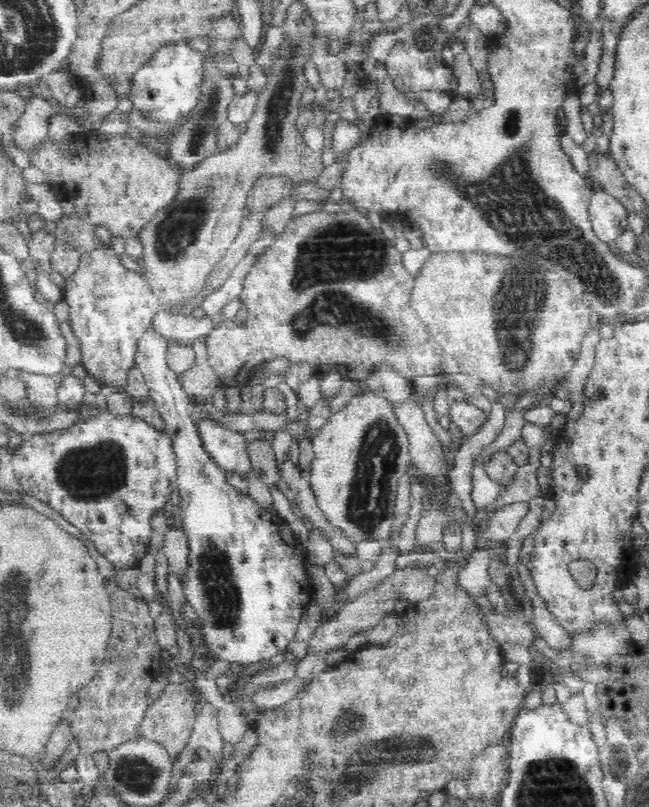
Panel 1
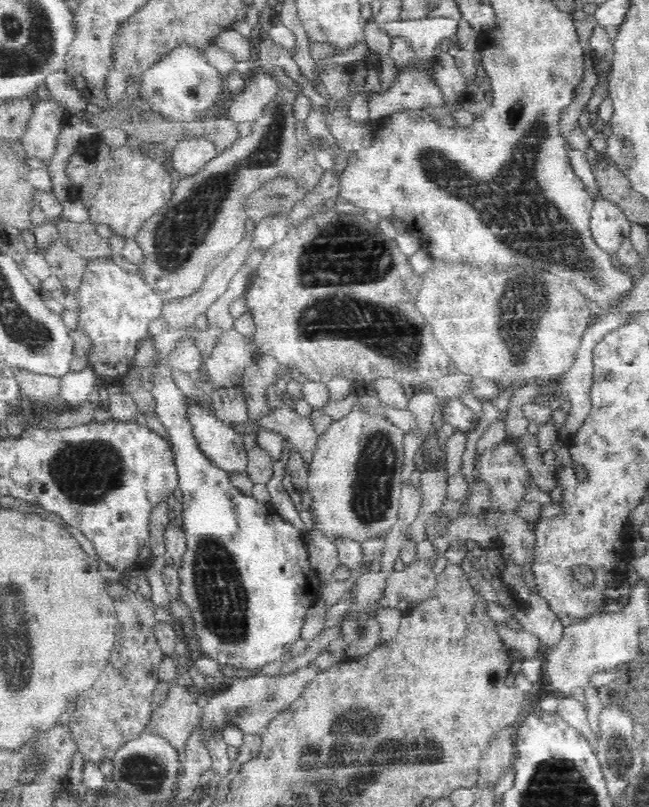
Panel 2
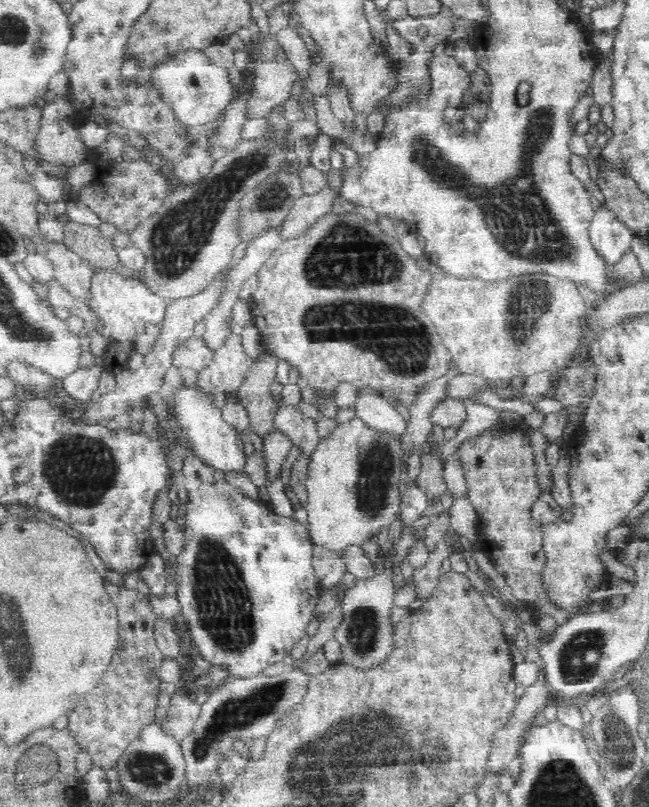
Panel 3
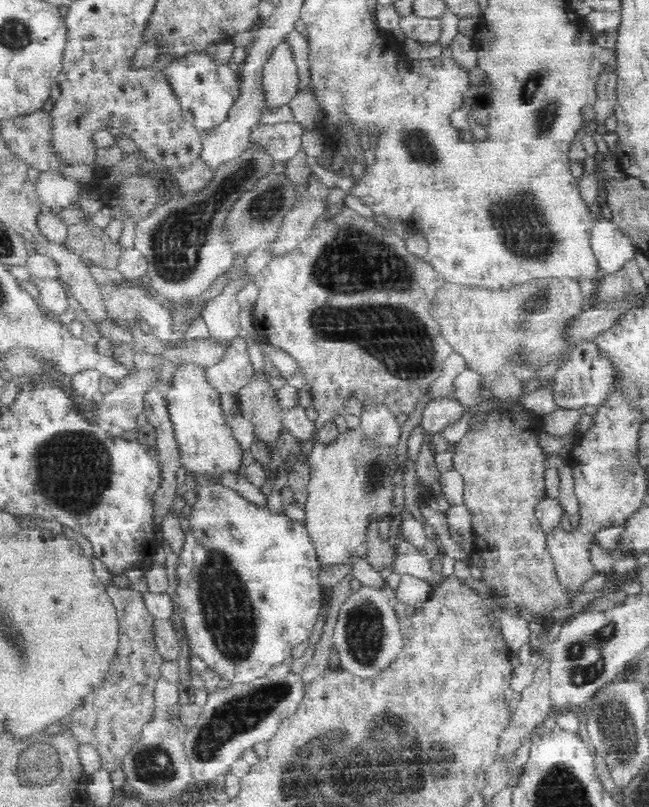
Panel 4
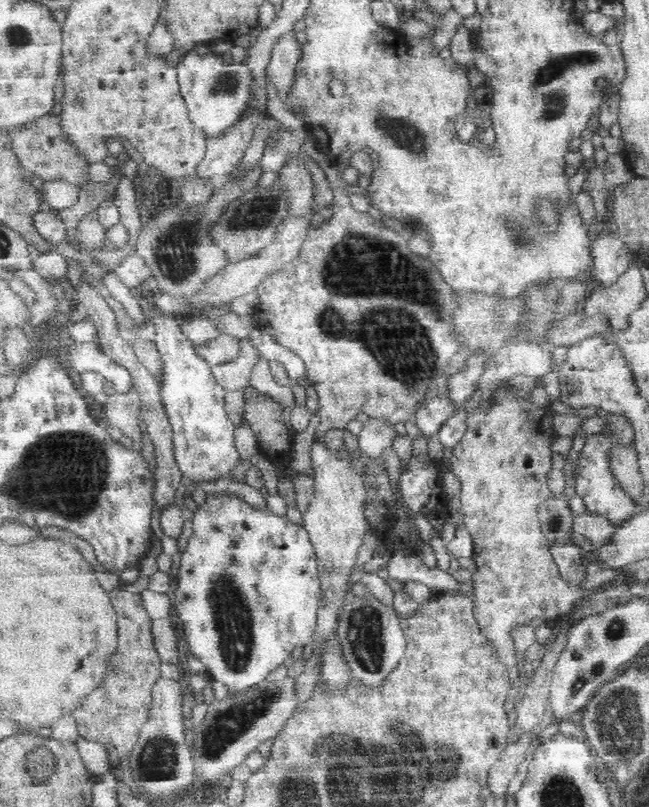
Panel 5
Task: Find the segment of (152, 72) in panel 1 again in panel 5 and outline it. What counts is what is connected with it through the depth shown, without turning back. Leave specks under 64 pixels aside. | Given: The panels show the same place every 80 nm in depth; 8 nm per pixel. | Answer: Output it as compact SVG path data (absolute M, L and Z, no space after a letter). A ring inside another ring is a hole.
M192 51L180 57L175 68L176 75L178 76L177 86L179 86L181 98L186 103L187 115L194 126L204 131L206 137L217 137L221 135L225 128L233 125L239 119L239 116L243 113L247 105L247 100L249 99L249 83L252 82L252 75L250 75L245 61L225 64L220 55L210 52L200 56L200 54Z

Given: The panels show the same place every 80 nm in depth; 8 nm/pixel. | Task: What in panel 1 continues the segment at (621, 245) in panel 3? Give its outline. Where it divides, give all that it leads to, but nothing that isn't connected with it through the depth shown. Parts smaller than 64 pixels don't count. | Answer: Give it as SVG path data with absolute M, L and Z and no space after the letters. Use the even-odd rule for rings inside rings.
M595 187L589 198L589 219L596 235L614 244L615 238L628 228L629 212L614 195Z

